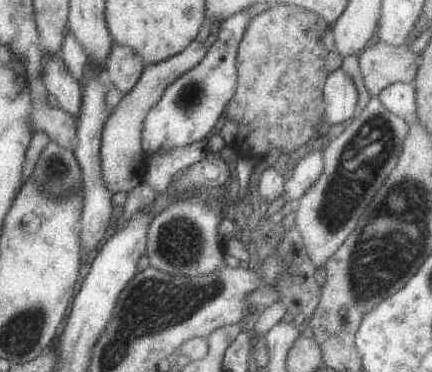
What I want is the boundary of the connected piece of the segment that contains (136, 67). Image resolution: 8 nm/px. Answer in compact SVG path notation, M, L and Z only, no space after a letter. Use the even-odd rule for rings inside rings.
M114 42L105 60L105 69L107 78L125 95L138 82L145 64L133 48Z

